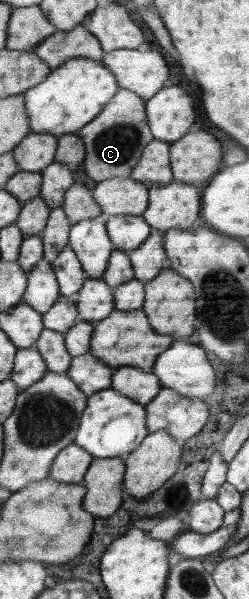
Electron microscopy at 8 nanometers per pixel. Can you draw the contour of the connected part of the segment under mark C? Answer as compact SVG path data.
M119 89L100 114L75 132L83 141L86 156L80 170L97 183L110 178L127 178L140 162L153 135L147 119L147 102L131 90Z

